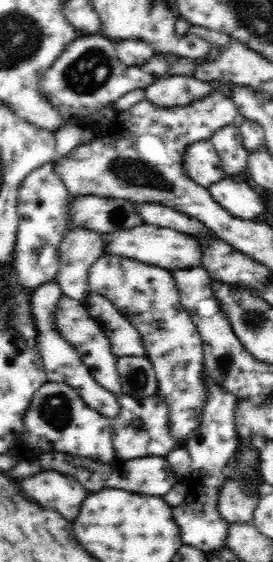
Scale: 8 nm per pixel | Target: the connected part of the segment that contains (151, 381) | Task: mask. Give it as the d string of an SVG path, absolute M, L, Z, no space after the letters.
M145 356L121 357L117 372L125 394L136 399L150 397L158 392L158 382L152 364Z

